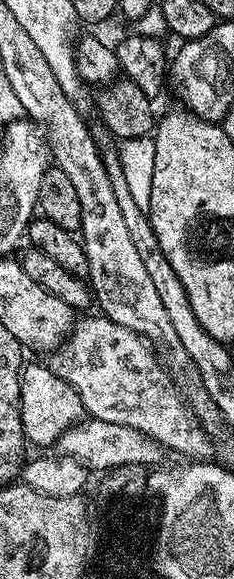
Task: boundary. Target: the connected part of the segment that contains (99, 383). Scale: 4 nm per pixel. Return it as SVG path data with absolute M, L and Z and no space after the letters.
M101 315L86 317L78 326L76 325L73 326L74 334L72 329L69 336L65 338L67 341L55 351L54 358L49 358L48 364L57 377L67 381L76 391L76 395L80 395L83 410L93 420L120 423L124 427L132 427L136 431L147 433L153 441L162 446L163 450L170 452L171 449L174 453L183 453L186 459L209 458L206 456L210 453L211 438L198 424L194 412L186 404L163 358L151 345L150 340L128 327L120 327L112 323Z

